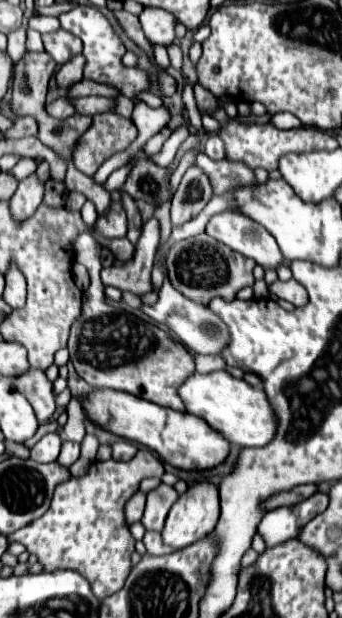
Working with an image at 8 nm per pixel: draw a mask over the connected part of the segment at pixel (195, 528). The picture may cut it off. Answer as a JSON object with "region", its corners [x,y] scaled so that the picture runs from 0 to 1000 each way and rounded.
{"region":[[[611,778],[564,782],[506,814],[506,820],[488,833],[488,843],[482,843],[482,856],[471,859],[477,879],[500,882],[506,888],[535,888],[582,872],[594,872],[599,866],[611,866],[629,856],[635,840],[640,840],[640,791],[635,791],[635,785],[623,785]]]}

